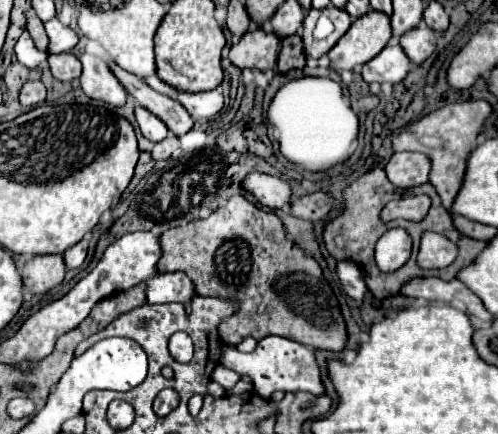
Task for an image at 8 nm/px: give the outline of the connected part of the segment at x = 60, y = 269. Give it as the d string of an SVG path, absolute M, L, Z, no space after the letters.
M38 255L26 261L22 269L22 283L32 295L44 295L62 283L64 273L66 267L60 255Z

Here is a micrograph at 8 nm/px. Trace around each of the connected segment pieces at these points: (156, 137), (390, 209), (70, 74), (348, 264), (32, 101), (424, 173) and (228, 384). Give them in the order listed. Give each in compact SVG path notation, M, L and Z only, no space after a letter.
M140 105L134 107L134 117L136 117L140 133L146 139L150 139L150 141L162 141L168 135L166 125L158 117L154 117L152 113L148 113L144 107L140 107Z
M414 199L390 201L382 209L382 221L392 221L392 219L420 221L428 213L428 207L430 207L430 203L414 203Z
M60 53L60 55L50 55L48 57L50 71L56 79L60 81L72 81L80 77L82 65L74 53Z
M336 261L336 277L344 289L344 293L356 301L360 301L368 289L366 289L366 283L362 279L362 273L360 269L352 263L352 261Z
M28 81L20 89L20 105L22 107L36 107L46 101L46 87L42 81Z
M394 153L386 165L386 175L392 185L410 189L428 181L430 161L422 153Z
M218 365L212 373L212 381L216 381L218 385L222 385L224 389L232 389L238 381L240 381L240 375L234 373L232 369L224 367L224 365Z

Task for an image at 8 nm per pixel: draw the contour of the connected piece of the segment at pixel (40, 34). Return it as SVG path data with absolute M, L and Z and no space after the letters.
M30 15L26 27L28 27L28 31L30 31L32 41L38 45L38 49L42 49L44 53L48 53L48 35L46 35L46 31L44 31L42 21L40 21L36 15Z

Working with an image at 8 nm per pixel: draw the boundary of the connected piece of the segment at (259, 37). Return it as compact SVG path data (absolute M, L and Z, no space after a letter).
M260 27L250 31L252 35L242 35L238 43L230 47L230 61L236 67L256 67L272 69L276 65L280 39L276 33L266 33Z

